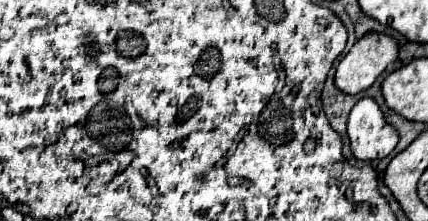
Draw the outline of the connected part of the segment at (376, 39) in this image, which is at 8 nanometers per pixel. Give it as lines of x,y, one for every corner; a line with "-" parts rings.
364,34
338,62
336,88
344,94
358,94
370,88
376,78
398,56
398,44
386,34

